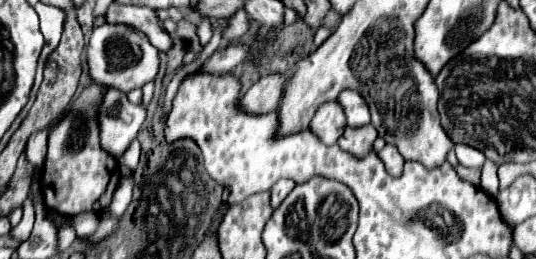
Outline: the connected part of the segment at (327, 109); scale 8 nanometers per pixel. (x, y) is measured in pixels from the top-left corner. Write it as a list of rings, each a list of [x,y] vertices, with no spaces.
[[[336,101],[320,105],[312,123],[310,123],[310,131],[324,145],[334,145],[338,141],[338,137],[342,135],[344,127],[346,127],[346,117],[344,117],[342,107]]]

